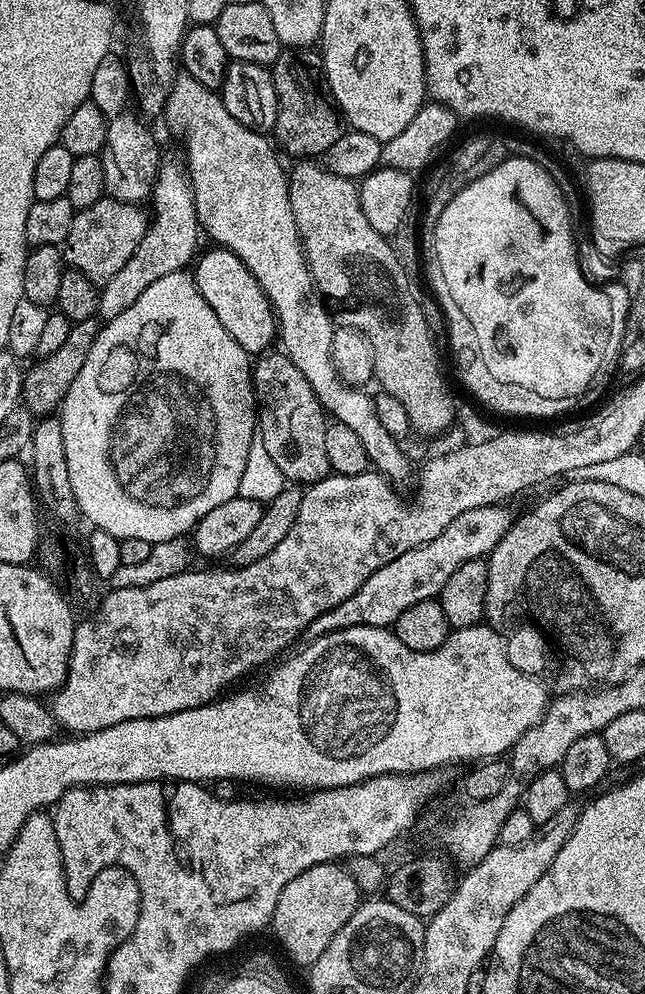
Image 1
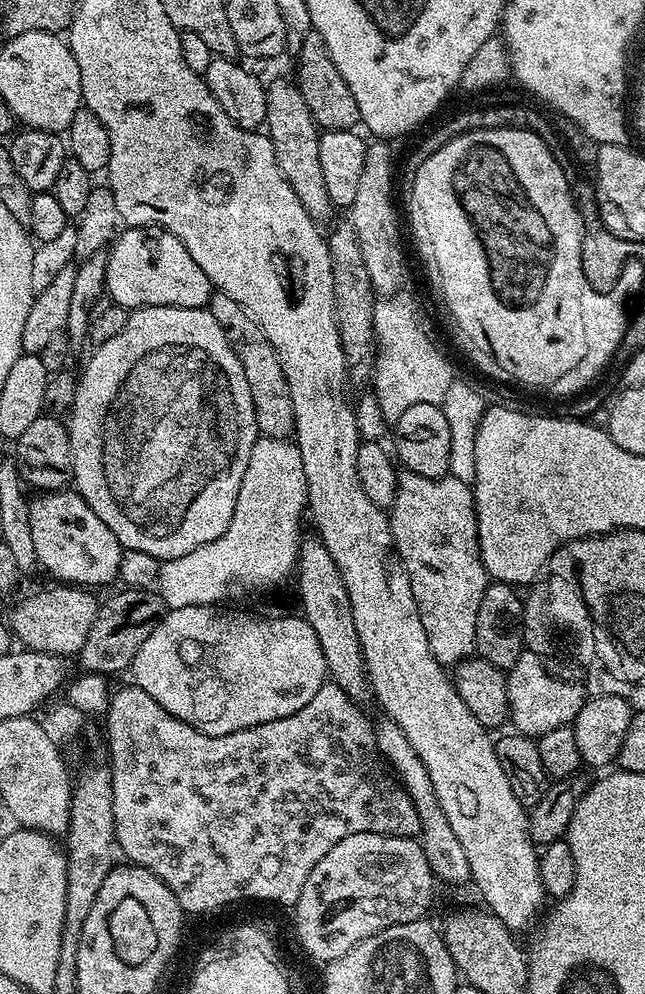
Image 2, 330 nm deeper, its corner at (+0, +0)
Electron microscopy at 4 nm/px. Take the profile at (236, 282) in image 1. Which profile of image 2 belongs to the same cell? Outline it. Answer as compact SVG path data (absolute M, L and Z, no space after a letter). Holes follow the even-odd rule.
M125 227L110 245L106 292L111 303L129 310L150 306L178 306L179 308L208 308L214 289L202 266L190 258L190 250L165 228Z

